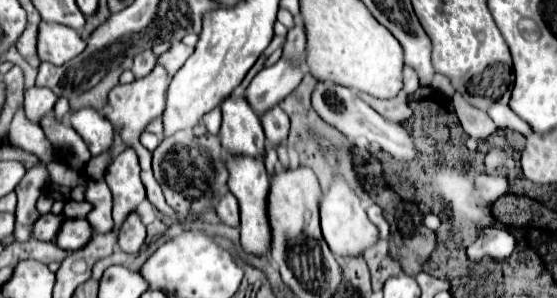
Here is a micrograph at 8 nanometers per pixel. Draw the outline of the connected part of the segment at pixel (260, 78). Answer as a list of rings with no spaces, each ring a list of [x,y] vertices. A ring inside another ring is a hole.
[[[279,59],[275,65],[265,67],[261,73],[255,75],[251,85],[247,87],[245,95],[247,101],[251,101],[251,107],[255,113],[267,111],[267,107],[275,107],[281,103],[289,93],[299,87],[305,75],[305,59],[291,61],[291,59]]]

